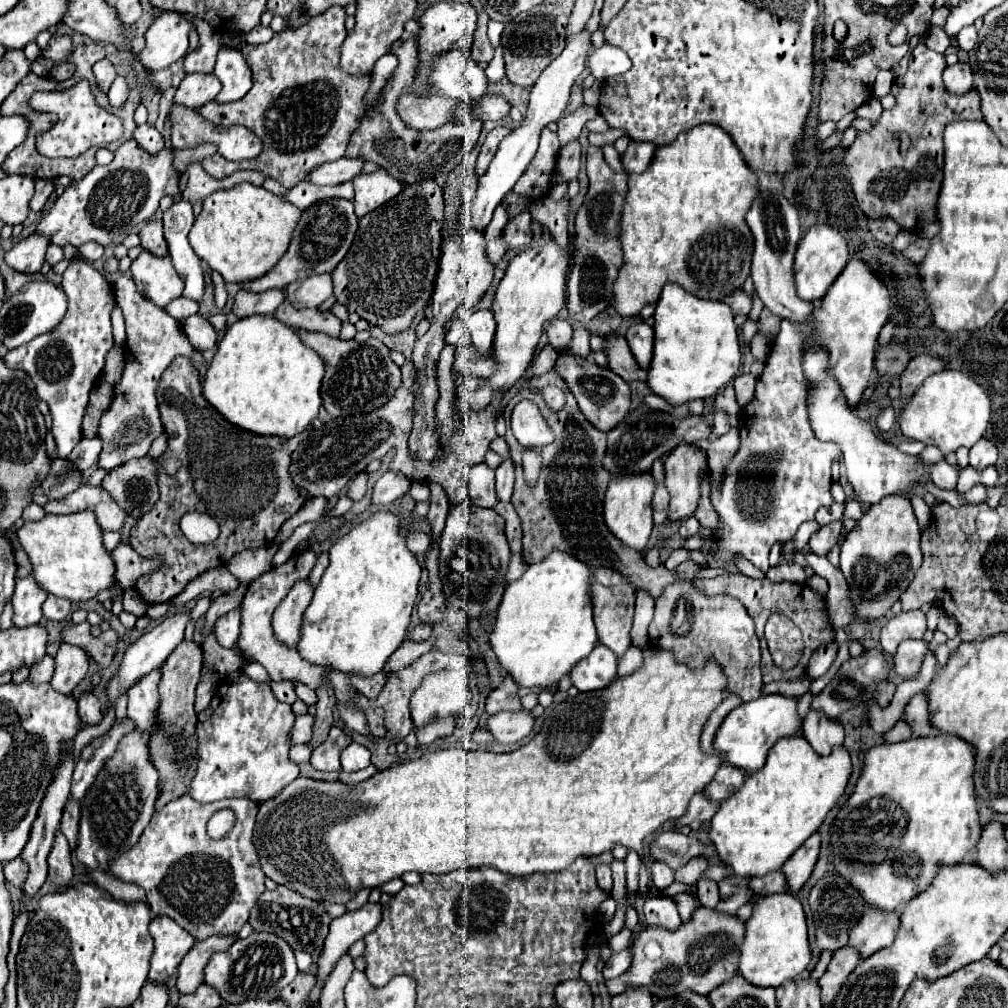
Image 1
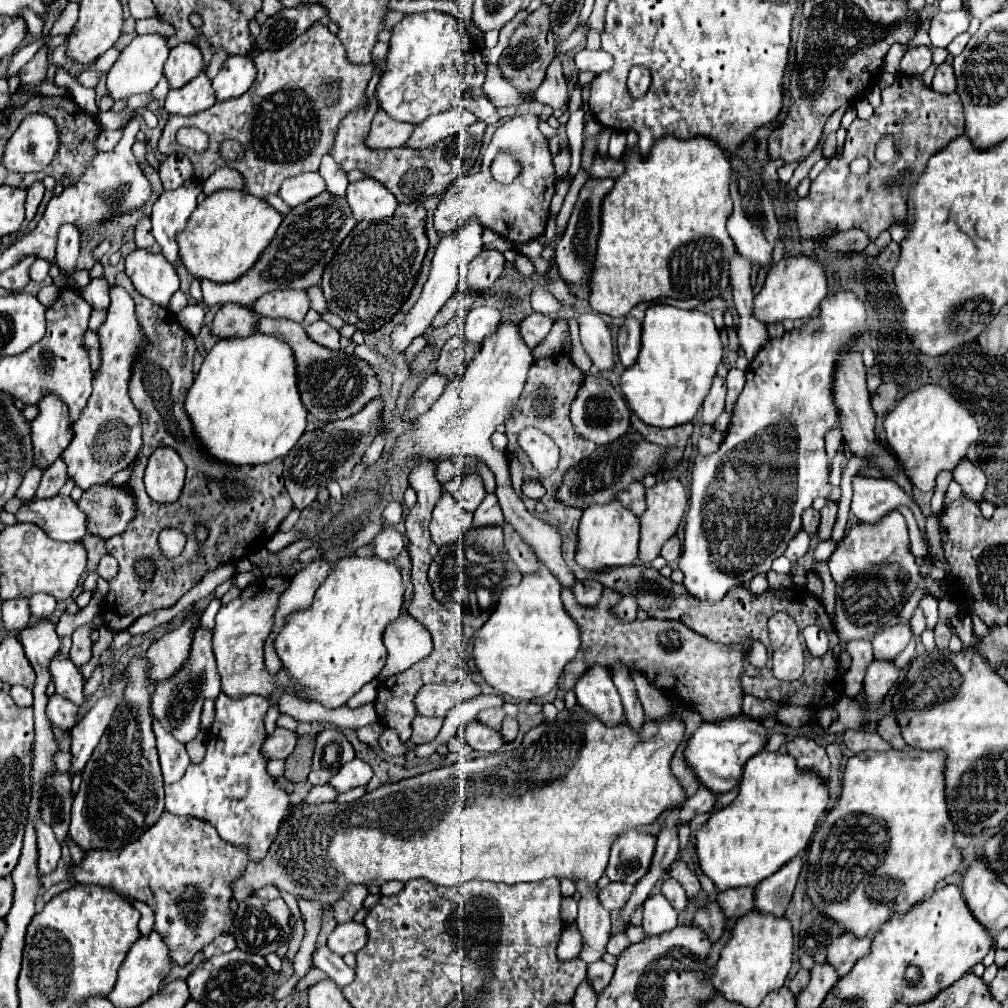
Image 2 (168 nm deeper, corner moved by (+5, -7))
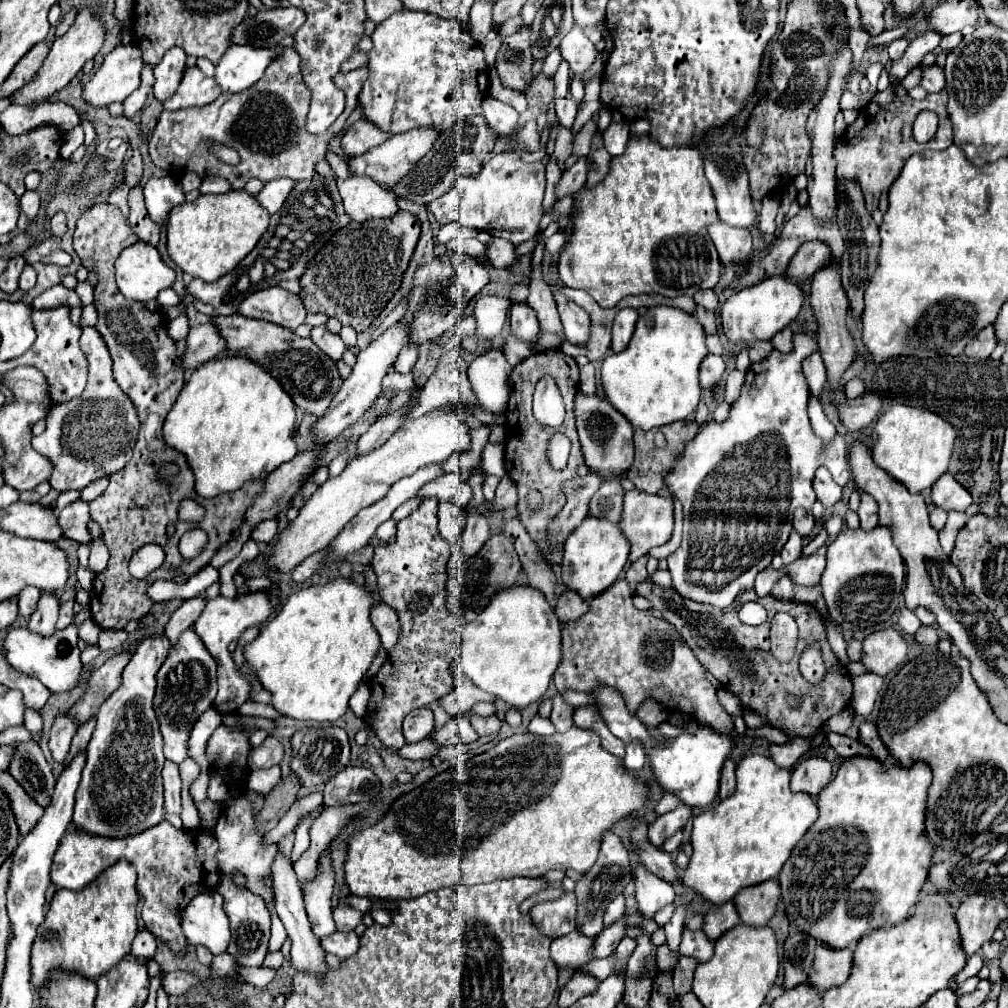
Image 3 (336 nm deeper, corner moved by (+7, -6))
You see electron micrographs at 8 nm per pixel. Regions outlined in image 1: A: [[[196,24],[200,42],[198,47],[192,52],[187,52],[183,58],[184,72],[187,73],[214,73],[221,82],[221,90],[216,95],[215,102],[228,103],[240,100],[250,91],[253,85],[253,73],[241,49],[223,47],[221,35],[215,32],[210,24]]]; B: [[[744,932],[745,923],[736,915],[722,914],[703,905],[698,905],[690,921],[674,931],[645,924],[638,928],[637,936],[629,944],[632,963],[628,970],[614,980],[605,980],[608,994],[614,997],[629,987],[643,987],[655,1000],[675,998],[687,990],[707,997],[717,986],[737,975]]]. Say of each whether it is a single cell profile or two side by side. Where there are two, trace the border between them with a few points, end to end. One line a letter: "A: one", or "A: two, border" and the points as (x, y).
A: two, border (222, 46), (217, 51), (213, 72)
B: one

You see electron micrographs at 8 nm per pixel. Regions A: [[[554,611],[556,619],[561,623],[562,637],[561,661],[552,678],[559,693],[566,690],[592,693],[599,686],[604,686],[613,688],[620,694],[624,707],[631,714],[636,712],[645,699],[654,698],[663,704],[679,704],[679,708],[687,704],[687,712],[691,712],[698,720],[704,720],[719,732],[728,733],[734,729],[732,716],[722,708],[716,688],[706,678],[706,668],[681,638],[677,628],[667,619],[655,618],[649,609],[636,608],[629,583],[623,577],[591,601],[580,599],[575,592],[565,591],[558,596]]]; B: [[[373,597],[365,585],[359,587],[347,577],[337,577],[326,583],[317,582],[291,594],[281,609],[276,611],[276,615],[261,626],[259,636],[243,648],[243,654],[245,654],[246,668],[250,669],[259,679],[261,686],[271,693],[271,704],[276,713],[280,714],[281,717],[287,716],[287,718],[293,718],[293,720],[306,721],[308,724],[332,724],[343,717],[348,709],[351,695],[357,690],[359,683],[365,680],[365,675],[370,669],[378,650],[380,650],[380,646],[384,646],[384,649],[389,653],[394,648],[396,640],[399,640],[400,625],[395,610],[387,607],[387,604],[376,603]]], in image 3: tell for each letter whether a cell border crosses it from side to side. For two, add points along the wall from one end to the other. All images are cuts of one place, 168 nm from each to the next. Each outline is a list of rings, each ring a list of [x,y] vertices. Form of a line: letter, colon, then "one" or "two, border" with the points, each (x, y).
A: two, border (590, 601), (587, 609), (577, 619), (561, 625)
B: two, border (375, 602), (369, 612), (369, 620), (382, 645)

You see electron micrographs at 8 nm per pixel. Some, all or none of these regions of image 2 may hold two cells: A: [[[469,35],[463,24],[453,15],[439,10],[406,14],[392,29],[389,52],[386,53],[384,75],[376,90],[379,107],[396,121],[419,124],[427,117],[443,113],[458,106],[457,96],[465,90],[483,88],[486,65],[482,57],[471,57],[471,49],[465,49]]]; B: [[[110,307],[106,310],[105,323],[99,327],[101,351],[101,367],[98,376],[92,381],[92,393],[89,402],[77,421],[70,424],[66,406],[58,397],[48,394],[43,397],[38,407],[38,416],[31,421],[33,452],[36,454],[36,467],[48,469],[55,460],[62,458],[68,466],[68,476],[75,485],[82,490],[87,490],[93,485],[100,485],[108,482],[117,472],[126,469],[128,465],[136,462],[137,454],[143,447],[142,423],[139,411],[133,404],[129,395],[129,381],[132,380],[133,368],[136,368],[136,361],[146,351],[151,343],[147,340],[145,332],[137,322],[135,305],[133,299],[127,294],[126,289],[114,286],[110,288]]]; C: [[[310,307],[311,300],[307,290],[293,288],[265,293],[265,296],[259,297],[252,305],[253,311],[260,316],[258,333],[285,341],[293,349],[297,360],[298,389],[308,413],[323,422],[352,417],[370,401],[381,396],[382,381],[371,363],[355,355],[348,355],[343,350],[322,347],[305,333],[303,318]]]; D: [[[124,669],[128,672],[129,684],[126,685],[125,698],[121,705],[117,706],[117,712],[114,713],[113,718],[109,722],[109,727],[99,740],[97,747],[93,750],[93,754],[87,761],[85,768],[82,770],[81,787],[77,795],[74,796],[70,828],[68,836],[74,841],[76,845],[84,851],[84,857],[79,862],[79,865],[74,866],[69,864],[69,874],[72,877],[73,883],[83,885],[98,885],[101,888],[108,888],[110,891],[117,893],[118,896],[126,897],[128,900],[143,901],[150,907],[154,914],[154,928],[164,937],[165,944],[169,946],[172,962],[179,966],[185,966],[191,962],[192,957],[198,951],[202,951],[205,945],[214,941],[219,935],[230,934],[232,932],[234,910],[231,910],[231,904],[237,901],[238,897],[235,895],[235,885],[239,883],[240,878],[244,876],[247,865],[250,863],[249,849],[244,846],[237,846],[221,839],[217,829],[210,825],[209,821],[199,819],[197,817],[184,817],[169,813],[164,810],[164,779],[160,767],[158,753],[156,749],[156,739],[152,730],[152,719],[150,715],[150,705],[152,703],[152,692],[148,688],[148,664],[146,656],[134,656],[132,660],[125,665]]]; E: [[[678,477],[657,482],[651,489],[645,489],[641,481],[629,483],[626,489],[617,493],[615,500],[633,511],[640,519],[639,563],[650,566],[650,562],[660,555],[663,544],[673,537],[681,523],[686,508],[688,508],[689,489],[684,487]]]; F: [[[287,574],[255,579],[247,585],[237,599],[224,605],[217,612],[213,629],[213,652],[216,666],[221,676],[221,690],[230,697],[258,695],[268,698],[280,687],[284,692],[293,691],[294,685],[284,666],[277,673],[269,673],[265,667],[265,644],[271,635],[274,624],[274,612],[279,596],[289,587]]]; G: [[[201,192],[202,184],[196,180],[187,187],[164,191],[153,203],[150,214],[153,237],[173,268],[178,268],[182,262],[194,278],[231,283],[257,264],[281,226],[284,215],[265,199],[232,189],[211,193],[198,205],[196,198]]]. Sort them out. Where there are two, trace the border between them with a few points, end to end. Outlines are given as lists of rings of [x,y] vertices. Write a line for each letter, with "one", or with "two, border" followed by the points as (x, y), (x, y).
A: one
B: two, border (72, 424), (71, 431), (73, 436), (68, 447), (60, 455), (61, 457)
C: two, border (260, 316), (280, 317), (302, 323)
D: two, border (164, 810), (154, 823), (135, 840), (124, 846), (110, 850), (89, 849), (84, 852)
E: two, border (646, 490), (645, 501), (647, 507), (639, 517)
F: one
G: two, border (197, 203), (188, 222), (176, 238), (181, 261)

